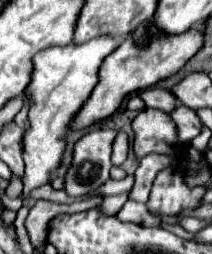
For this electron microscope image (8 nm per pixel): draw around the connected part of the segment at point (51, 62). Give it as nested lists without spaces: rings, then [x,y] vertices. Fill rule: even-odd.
[[[96,36],[84,44],[66,44],[66,46],[50,46],[44,52],[38,52],[32,60],[32,80],[26,88],[26,96],[30,100],[28,122],[30,126],[24,130],[22,136],[22,150],[24,150],[24,192],[30,192],[38,186],[50,182],[50,172],[62,164],[66,136],[70,132],[70,124],[82,104],[90,98],[96,82],[98,70],[102,60],[118,48],[118,40],[110,36]]]

